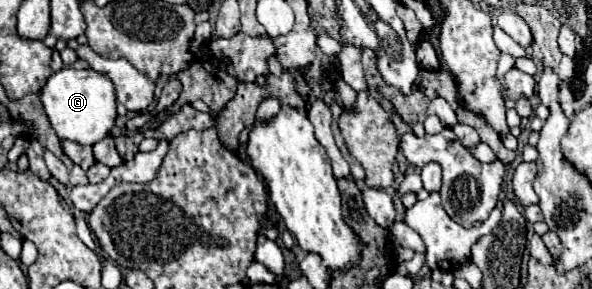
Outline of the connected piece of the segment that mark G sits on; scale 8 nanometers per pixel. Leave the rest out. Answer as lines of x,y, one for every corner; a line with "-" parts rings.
63,68
49,76
47,84
43,86
41,100
49,116
49,122
61,140
93,146
95,142
105,138
115,126
117,118
115,88
113,82
109,82
109,78
101,72

